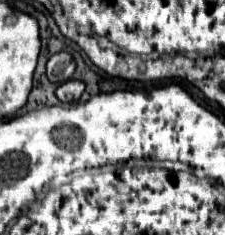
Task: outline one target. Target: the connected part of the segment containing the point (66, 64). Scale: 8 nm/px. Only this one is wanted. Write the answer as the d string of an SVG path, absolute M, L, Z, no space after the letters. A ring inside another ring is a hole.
M69 52L53 54L49 58L49 62L47 62L47 78L51 82L61 84L61 82L69 80L73 76L73 72L75 72L75 62L73 62L73 58L71 58Z

